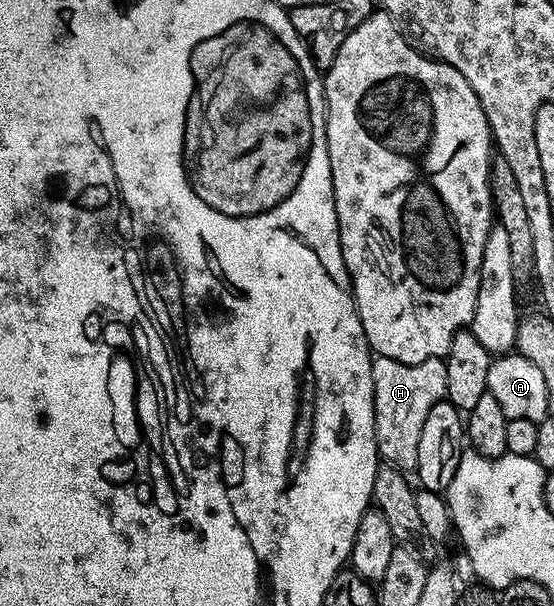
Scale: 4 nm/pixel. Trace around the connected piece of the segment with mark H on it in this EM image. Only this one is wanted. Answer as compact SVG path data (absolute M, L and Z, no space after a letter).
M375 356L371 362L375 391L375 441L379 459L404 474L417 466L417 442L421 442L421 426L437 402L447 395L447 365L442 359L416 364L393 362L393 358Z

